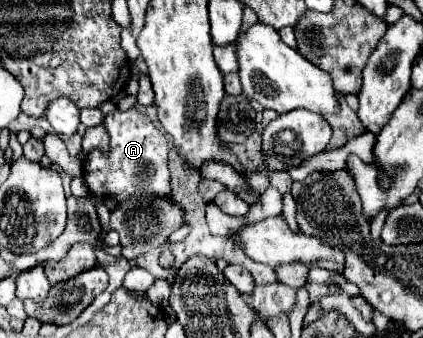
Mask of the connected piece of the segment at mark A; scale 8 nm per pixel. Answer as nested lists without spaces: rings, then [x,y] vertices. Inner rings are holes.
[[[114,109],[112,113],[106,115],[102,123],[110,135],[110,147],[108,155],[102,155],[100,149],[94,149],[88,153],[82,169],[84,169],[84,183],[88,191],[96,197],[114,197],[118,203],[124,201],[126,197],[138,195],[138,193],[154,193],[158,197],[172,197],[172,183],[170,183],[170,169],[168,169],[168,137],[156,129],[156,125],[148,119],[146,113],[138,109]]]

